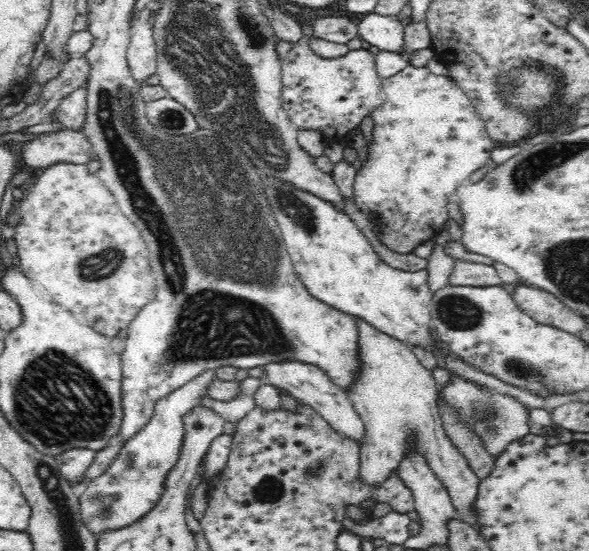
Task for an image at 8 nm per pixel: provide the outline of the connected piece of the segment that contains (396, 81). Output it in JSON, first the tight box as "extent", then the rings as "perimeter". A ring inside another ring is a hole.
{"extent":[354,66,496,254],"perimeter":[[[407,66],[403,70],[397,72],[389,78],[381,78],[380,90],[383,94],[383,102],[379,108],[375,109],[375,124],[373,124],[373,142],[368,146],[367,158],[362,162],[361,168],[357,171],[354,180],[354,201],[361,212],[365,212],[369,216],[369,220],[373,221],[372,228],[376,232],[377,238],[388,248],[401,254],[414,253],[414,248],[426,241],[436,241],[442,234],[442,222],[447,216],[445,214],[445,202],[447,202],[447,190],[451,190],[451,182],[463,182],[471,171],[477,167],[482,167],[486,162],[492,161],[489,152],[494,148],[496,143],[487,137],[484,130],[484,121],[480,120],[478,114],[474,112],[474,106],[471,105],[469,97],[460,89],[459,85],[451,82],[451,79],[435,75],[426,67]]]}

